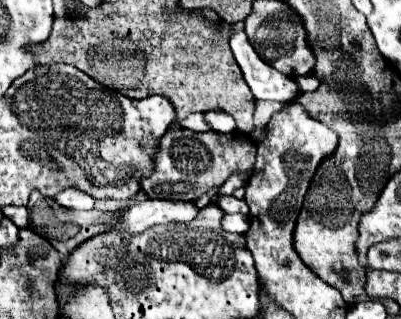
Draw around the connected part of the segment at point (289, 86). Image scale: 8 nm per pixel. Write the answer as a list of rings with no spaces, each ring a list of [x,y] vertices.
[[[239,30],[231,38],[231,52],[243,72],[247,86],[257,100],[291,102],[297,96],[297,84],[291,76],[283,76],[271,64],[263,62],[249,44],[245,30]]]

